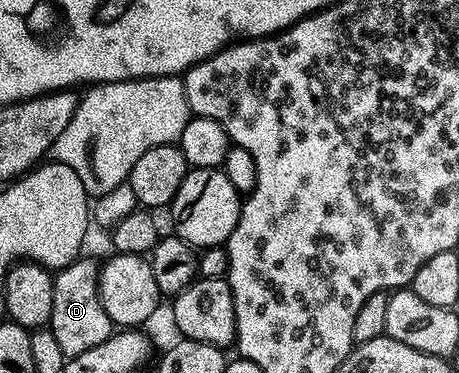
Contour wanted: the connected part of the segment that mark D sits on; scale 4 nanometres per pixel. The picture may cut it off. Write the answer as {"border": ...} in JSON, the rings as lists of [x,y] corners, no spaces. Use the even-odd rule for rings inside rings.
{"border":[[[80,257],[54,272],[53,313],[49,329],[53,337],[57,337],[57,345],[61,345],[61,353],[65,357],[86,353],[113,333],[111,318],[109,313],[105,313],[105,305],[99,296],[99,269],[98,262]]]}

